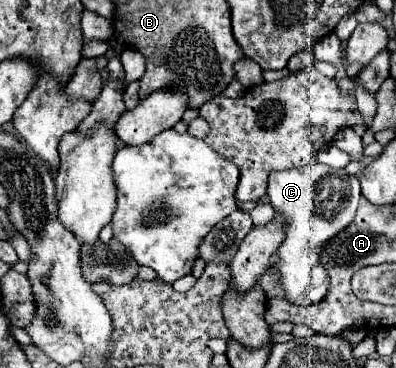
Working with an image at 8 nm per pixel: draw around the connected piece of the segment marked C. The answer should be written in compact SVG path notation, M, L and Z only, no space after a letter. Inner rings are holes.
M317 162L303 168L271 172L267 196L273 208L289 220L287 238L279 246L277 260L273 264L281 272L285 298L299 306L317 304L325 298L329 288L329 276L321 264L321 248L329 238L353 222L357 202L361 198L359 180L349 176L343 168L335 170Z

